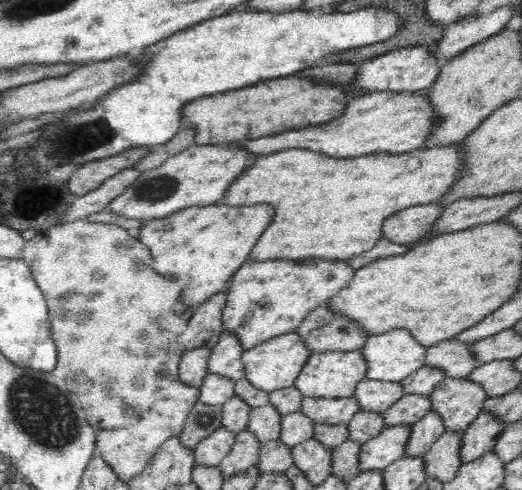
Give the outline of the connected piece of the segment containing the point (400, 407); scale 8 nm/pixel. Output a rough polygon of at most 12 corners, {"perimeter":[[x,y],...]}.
{"perimeter":[[405,394],[385,426],[412,425],[431,411],[429,395]]}

